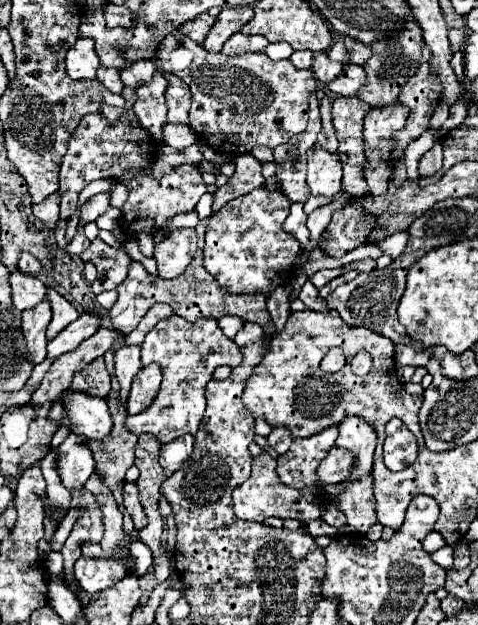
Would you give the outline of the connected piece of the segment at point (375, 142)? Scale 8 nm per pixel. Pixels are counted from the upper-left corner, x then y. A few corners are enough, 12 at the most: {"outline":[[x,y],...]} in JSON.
{"outline":[[399,101],[365,115],[365,155],[375,169],[391,163],[391,133],[405,127]]}

